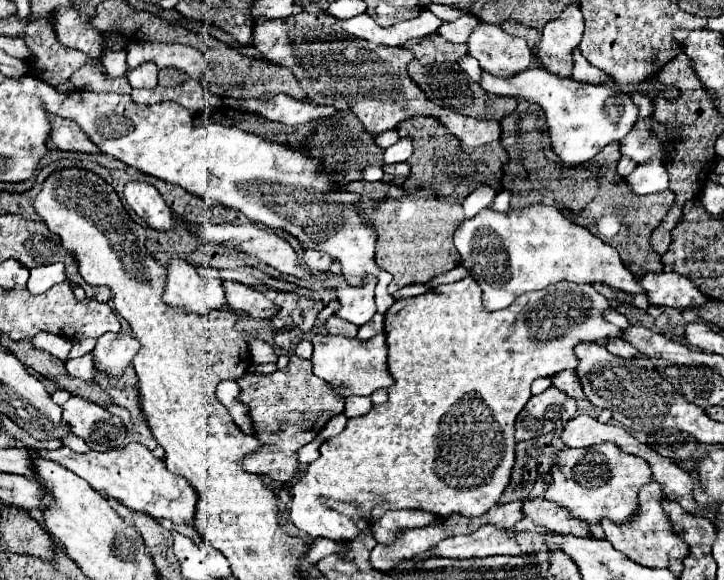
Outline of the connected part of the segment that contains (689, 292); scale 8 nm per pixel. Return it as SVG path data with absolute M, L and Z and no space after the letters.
M647 273L637 277L639 285L643 287L645 295L649 297L651 305L667 305L667 307L699 307L707 301L707 297L683 275L679 273Z

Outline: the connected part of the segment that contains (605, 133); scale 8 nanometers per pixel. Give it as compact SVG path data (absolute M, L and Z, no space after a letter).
M535 65L525 69L525 73L515 73L515 77L495 77L487 71L481 71L479 85L493 95L527 99L541 105L547 115L551 145L559 159L567 165L591 161L607 143L623 139L639 117L639 109L631 97L627 97L627 93L615 91L607 85L581 83L573 77L555 77L555 73L547 73L547 69L535 69Z

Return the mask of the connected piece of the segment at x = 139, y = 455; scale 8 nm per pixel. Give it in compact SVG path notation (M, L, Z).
M129 443L125 449L113 449L105 453L89 451L85 455L79 455L65 445L55 451L39 449L39 453L43 453L43 457L63 465L65 469L85 479L101 495L109 499L119 499L125 507L145 513L153 519L171 519L173 523L191 523L195 515L195 503L197 503L195 489L183 477L169 473L165 463L139 443Z

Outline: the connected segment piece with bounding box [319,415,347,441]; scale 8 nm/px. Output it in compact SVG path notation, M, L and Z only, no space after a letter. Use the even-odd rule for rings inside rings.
M337 415L337 417L333 417L333 419L329 419L329 421L327 421L327 425L321 429L319 437L321 437L323 441L327 441L327 439L331 439L331 437L339 435L339 433L343 431L343 427L345 427L345 425L347 425L347 417L345 417L345 415Z

